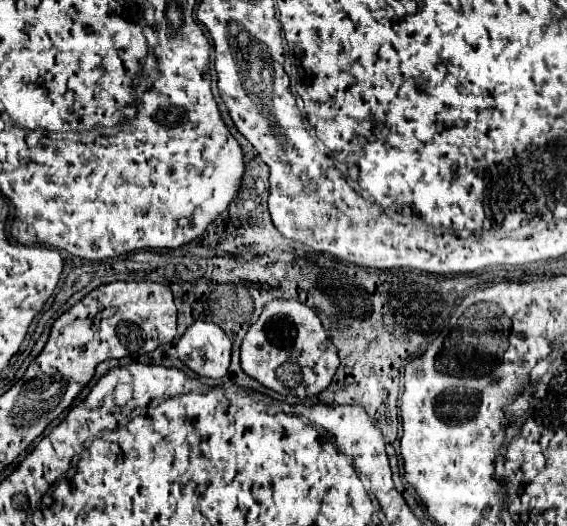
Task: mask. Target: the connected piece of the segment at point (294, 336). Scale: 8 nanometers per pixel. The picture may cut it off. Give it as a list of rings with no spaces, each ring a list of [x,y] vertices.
[[[277,298],[273,302],[267,302],[263,306],[261,316],[257,318],[257,322],[253,322],[241,342],[241,368],[255,378],[257,382],[261,382],[265,388],[275,390],[279,394],[295,394],[295,396],[315,396],[321,390],[325,390],[329,386],[329,382],[335,376],[335,370],[339,366],[339,356],[337,356],[337,348],[331,342],[331,338],[327,336],[325,328],[321,326],[319,316],[301,300],[297,298]]]

